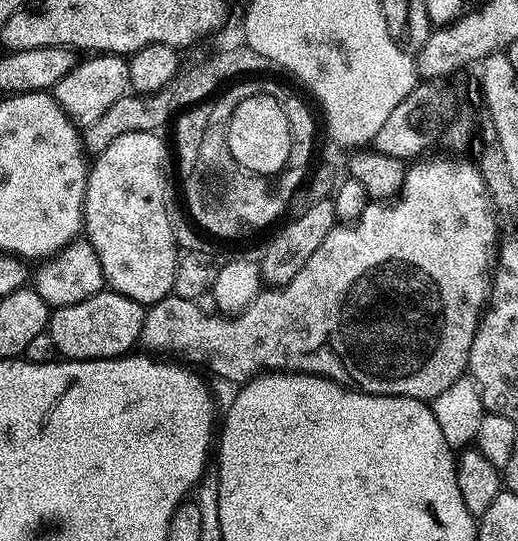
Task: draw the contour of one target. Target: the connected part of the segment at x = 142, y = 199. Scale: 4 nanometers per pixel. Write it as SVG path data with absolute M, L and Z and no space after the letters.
M128 132L114 139L91 161L84 195L83 231L102 262L107 287L145 306L173 295L178 251L168 217L168 180L164 177L168 148L162 136Z

